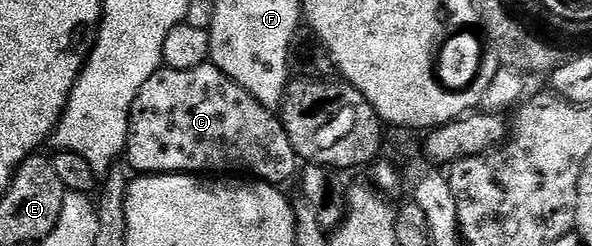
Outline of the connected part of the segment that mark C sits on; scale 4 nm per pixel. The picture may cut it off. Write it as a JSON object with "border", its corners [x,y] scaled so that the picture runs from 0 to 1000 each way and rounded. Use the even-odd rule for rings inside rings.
{"border":[[[356,252],[328,268],[328,285],[272,272],[233,366],[213,667],[230,707],[414,699],[414,720],[468,756],[480,756],[503,699],[503,638],[471,467],[416,382]]]}

